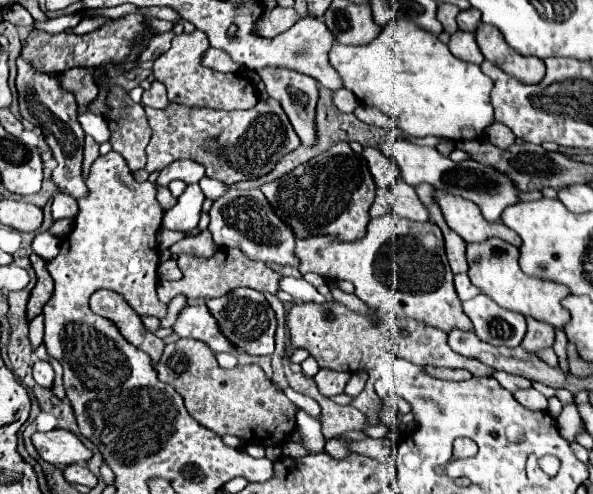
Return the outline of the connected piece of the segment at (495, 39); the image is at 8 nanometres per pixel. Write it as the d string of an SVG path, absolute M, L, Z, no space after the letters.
M482 22L476 30L476 40L478 40L478 46L486 60L496 64L500 70L514 76L522 84L538 84L544 78L544 74L546 74L544 62L534 56L518 56L506 44L506 40L498 32L498 28Z

